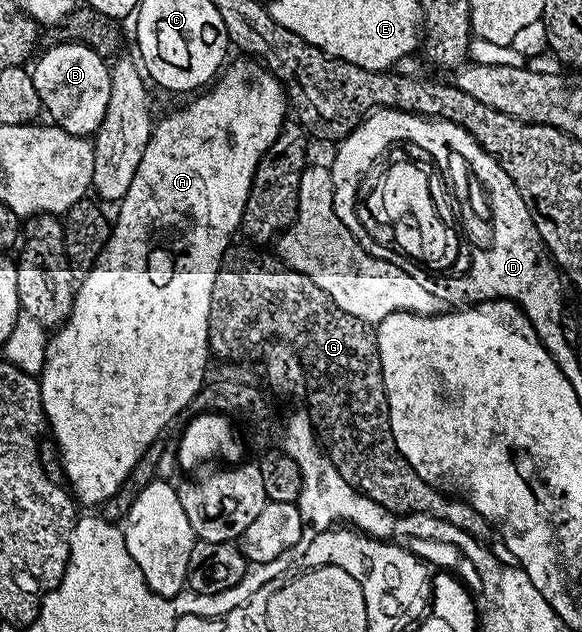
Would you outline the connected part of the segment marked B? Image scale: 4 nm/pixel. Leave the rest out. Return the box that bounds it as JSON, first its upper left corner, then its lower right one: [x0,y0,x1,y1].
[31,43,111,137]

